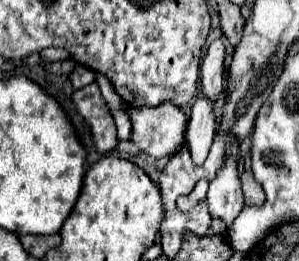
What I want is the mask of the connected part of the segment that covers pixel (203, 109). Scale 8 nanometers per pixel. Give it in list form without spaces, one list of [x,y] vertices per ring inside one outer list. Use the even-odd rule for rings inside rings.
[[[199,95],[191,111],[191,121],[187,125],[187,147],[195,165],[201,165],[207,159],[213,137],[215,137],[213,105],[203,95]]]

